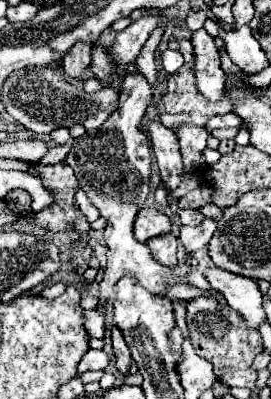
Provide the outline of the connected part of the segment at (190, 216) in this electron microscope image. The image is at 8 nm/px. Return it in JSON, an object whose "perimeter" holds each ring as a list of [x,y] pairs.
{"perimeter":[[[178,209],[178,219],[182,225],[200,225],[204,215],[198,209]]]}

